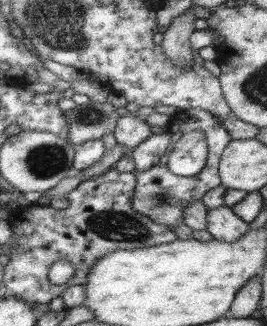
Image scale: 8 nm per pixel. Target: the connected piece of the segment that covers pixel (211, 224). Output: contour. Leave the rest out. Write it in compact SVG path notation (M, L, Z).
M223 206L207 210L206 230L213 239L223 242L233 242L247 231L248 223L239 219L230 207Z

